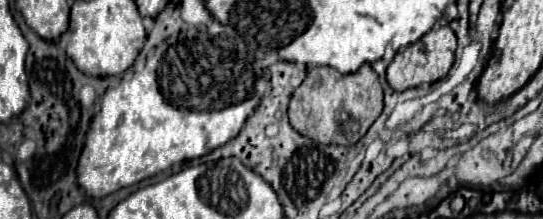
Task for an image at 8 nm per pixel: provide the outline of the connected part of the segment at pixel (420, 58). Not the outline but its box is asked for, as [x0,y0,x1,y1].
[387,26,457,92]

